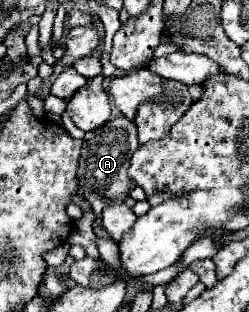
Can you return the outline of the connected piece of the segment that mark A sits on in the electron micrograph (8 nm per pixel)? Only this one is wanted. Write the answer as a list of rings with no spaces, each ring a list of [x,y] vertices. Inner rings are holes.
[[[124,116],[112,118],[104,126],[86,132],[82,156],[80,156],[80,164],[78,164],[78,184],[80,184],[82,196],[90,202],[90,206],[94,210],[98,226],[102,226],[100,212],[104,210],[104,206],[124,204],[130,190],[136,186],[136,182],[132,182],[132,178],[128,178],[128,166],[130,166],[132,154],[138,148],[140,148],[140,144],[136,138],[136,126],[134,126],[134,122],[130,122]]]

